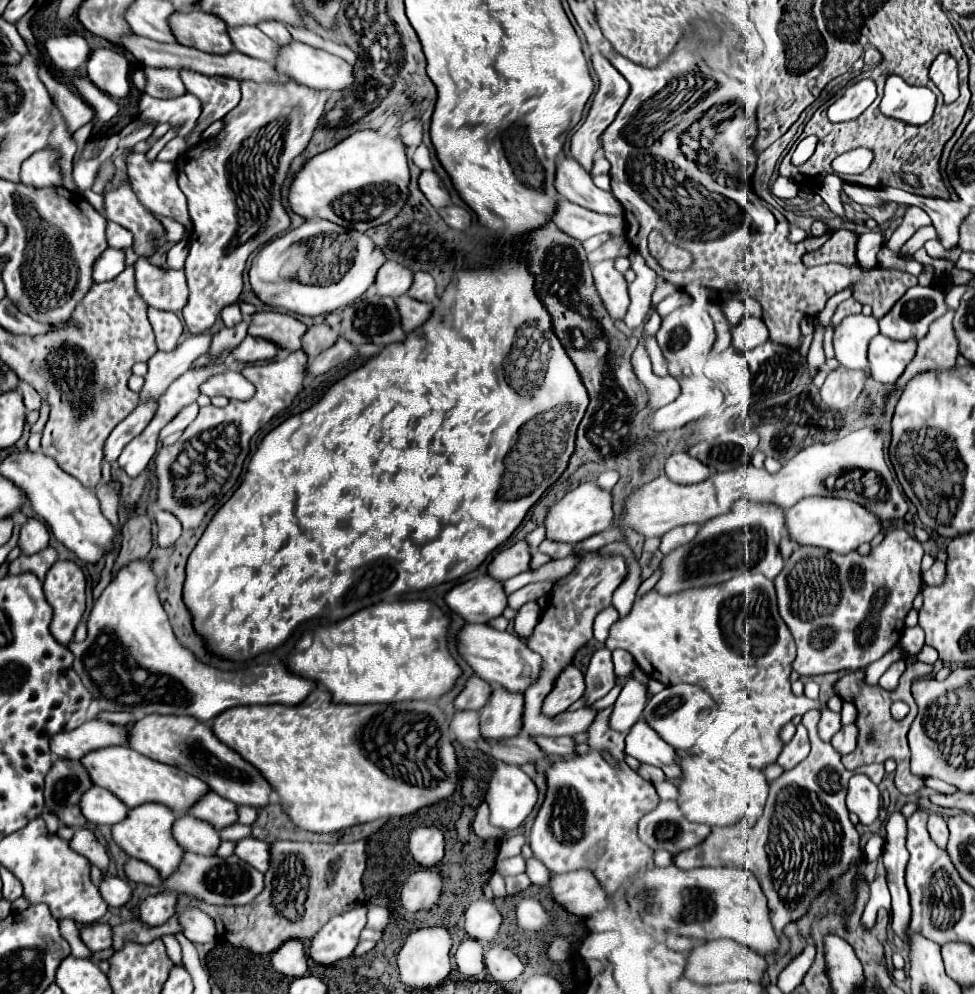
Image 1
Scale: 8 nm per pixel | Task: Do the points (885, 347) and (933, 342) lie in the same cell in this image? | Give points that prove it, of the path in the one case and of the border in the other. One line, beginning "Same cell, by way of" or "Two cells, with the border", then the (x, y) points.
Two cells, with the border (896, 385), (898, 379), (901, 379), (901, 376), (904, 374), (906, 367), (914, 359), (918, 348), (918, 340)

